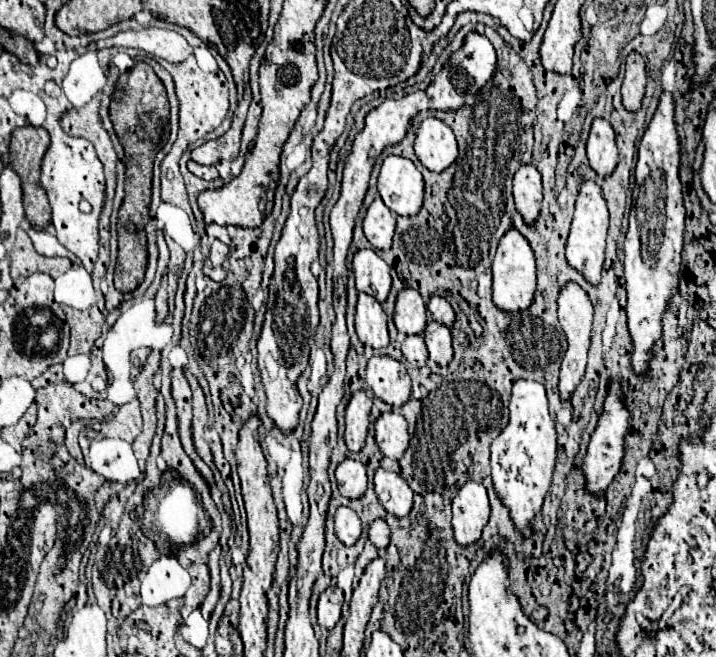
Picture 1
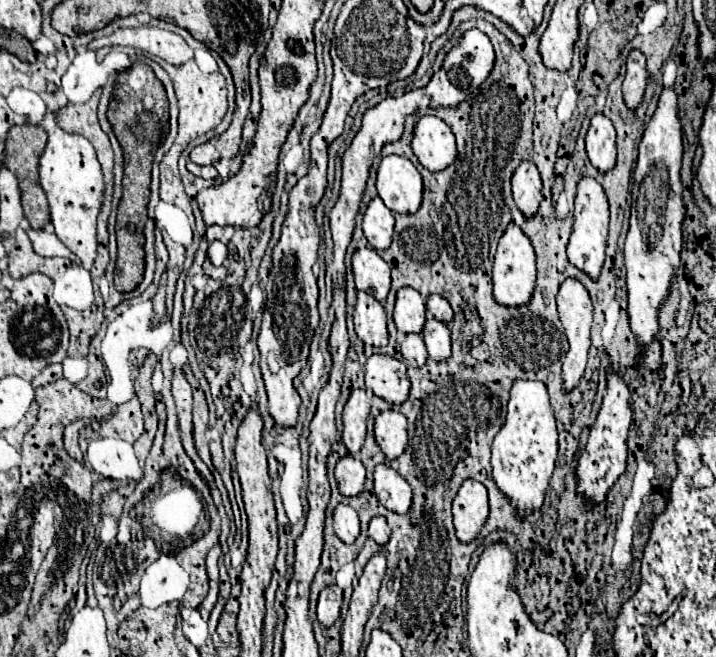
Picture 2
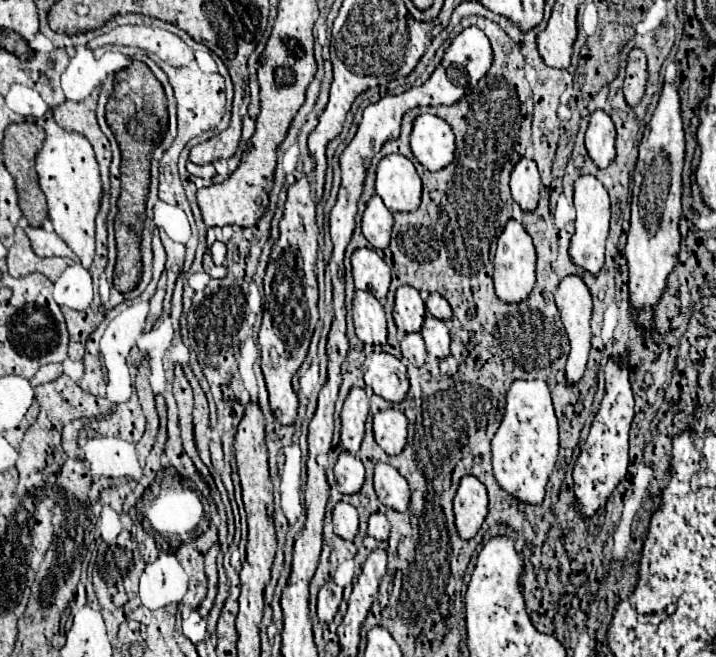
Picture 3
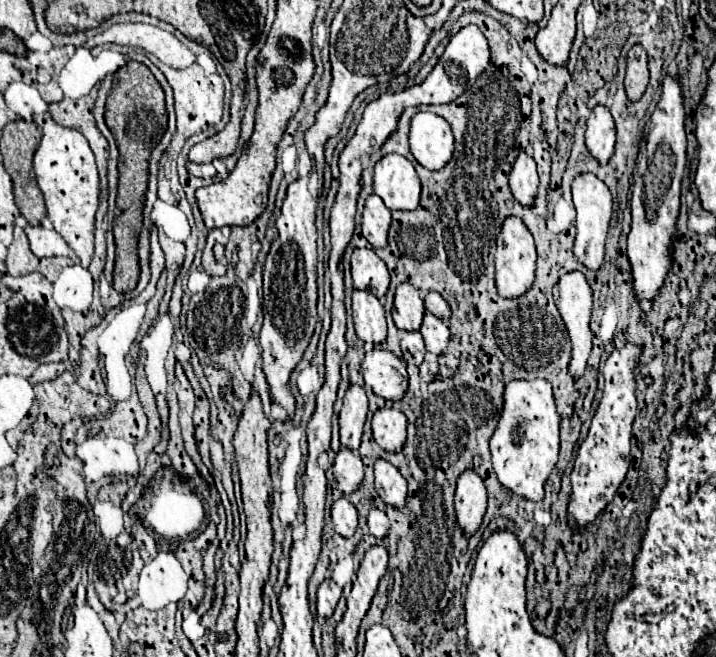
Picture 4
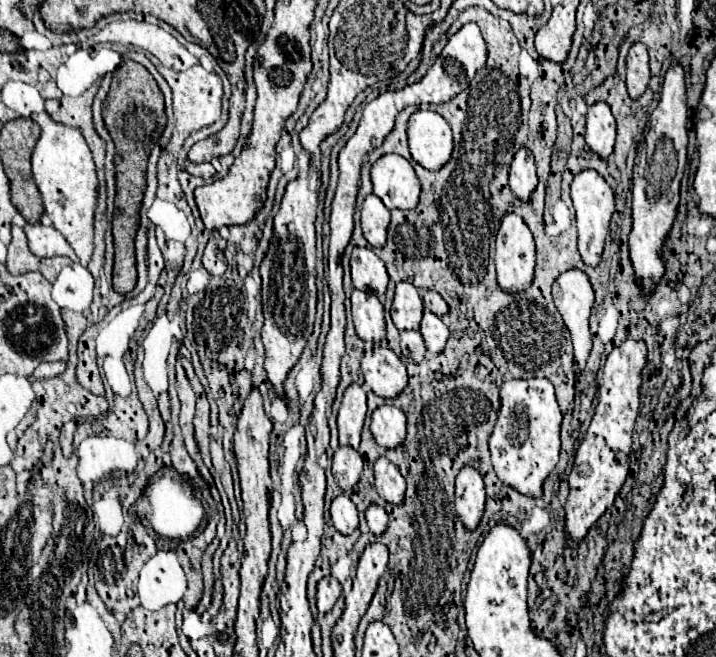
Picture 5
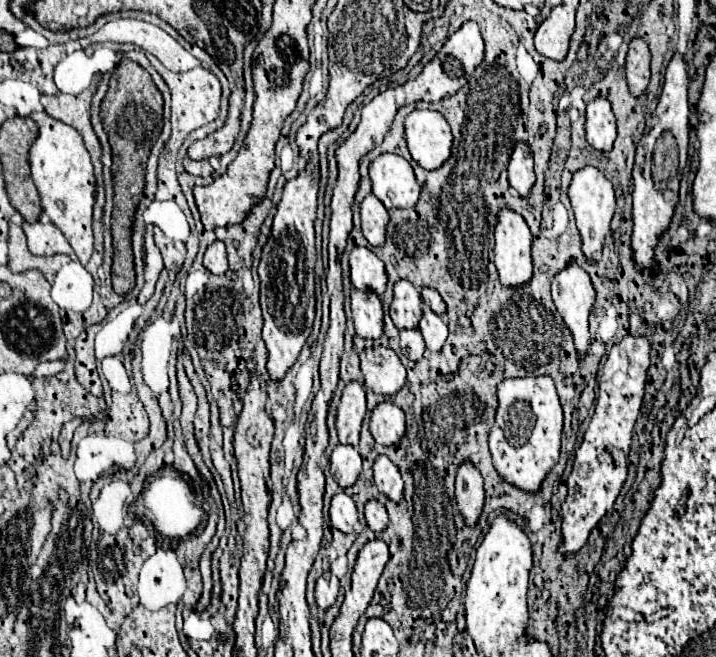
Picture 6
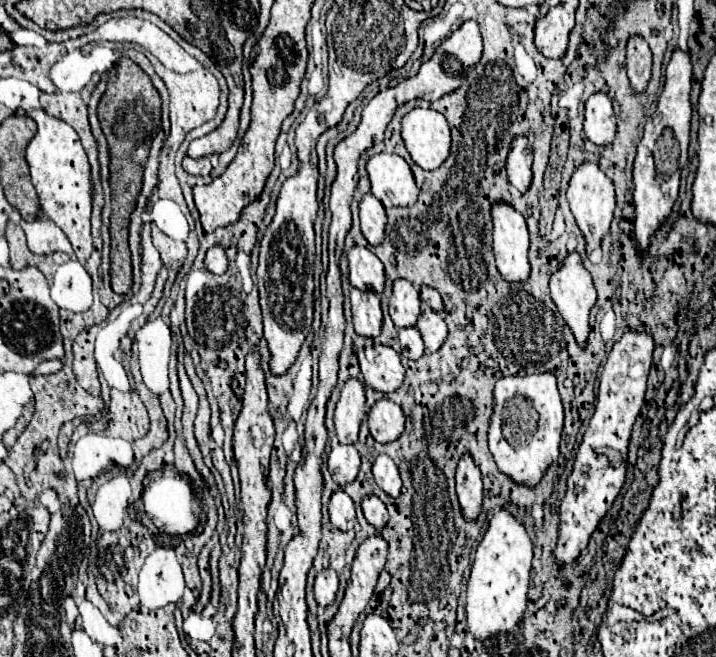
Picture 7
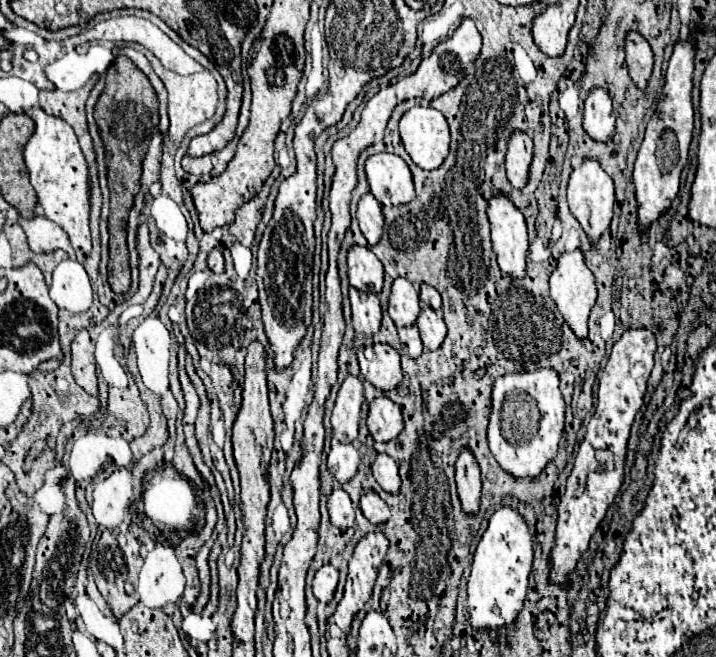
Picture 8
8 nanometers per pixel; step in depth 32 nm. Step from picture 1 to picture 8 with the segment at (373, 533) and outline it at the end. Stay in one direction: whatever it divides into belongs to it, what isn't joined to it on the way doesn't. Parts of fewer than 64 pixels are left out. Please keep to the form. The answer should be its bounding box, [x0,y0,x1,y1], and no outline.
[360,490,390,524]

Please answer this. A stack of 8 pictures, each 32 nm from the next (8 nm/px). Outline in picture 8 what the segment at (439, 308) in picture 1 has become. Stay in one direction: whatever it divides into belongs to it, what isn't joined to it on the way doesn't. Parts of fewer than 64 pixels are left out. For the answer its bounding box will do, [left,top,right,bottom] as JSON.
[420,284,442,310]

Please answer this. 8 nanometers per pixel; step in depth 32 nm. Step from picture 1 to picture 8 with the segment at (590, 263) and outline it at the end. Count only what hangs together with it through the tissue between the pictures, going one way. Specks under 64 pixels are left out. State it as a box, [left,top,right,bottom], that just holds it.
[568,158,616,246]

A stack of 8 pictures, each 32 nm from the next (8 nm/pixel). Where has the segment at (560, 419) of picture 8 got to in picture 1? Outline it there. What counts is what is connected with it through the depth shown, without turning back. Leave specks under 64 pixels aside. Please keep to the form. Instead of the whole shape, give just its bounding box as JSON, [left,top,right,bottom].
[492,380,556,538]

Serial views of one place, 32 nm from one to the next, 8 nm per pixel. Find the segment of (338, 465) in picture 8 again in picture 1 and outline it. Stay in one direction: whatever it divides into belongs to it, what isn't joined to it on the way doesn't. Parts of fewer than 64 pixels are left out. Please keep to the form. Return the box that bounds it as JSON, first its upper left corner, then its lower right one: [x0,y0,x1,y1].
[336,458,366,500]

